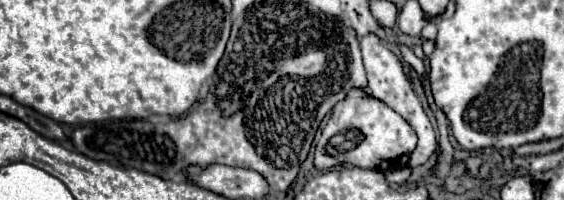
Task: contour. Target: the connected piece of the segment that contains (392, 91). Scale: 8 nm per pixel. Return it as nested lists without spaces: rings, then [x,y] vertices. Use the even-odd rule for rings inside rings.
[[[364,36],[360,48],[362,48],[364,68],[366,68],[366,74],[368,74],[368,88],[370,88],[372,96],[374,96],[376,100],[384,102],[386,106],[390,106],[392,110],[396,110],[396,112],[414,128],[414,132],[418,134],[418,146],[416,146],[414,152],[410,154],[410,162],[408,162],[408,164],[414,168],[414,166],[420,166],[420,164],[428,162],[428,160],[434,156],[438,142],[436,142],[432,124],[430,124],[426,112],[422,110],[422,104],[420,104],[420,100],[418,100],[418,96],[414,94],[408,76],[406,76],[404,70],[402,70],[402,64],[400,64],[398,56],[390,50],[390,46],[378,44],[378,40],[374,40],[374,36]]]

